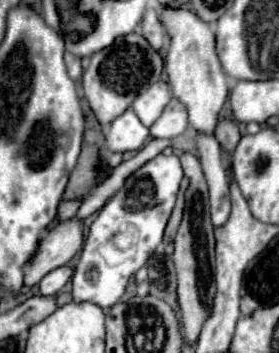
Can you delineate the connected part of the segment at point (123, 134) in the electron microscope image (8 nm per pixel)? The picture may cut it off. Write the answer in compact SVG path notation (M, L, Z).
M132 109L124 111L118 119L112 121L110 131L106 135L106 147L112 153L126 153L126 151L140 151L148 141L150 131L142 125Z

